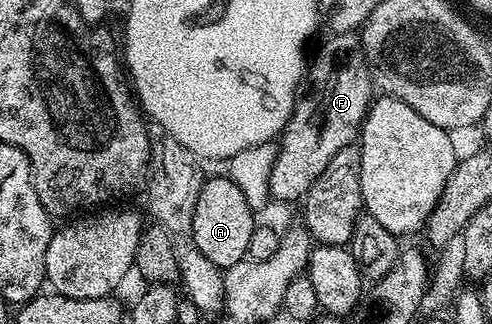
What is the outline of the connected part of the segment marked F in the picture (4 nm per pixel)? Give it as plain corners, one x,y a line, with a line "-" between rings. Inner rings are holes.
358,32
336,33
328,36
328,41
319,49
315,58
310,58
309,68
305,73
305,84
300,88
291,118
278,138
276,161
273,163
272,175
269,177
270,196
275,201
295,201
306,197
307,192
317,183
321,171
333,163
333,155
341,147
356,144
363,128
363,120
371,109
373,100
373,82
371,72
367,69
367,60
363,57
363,43

